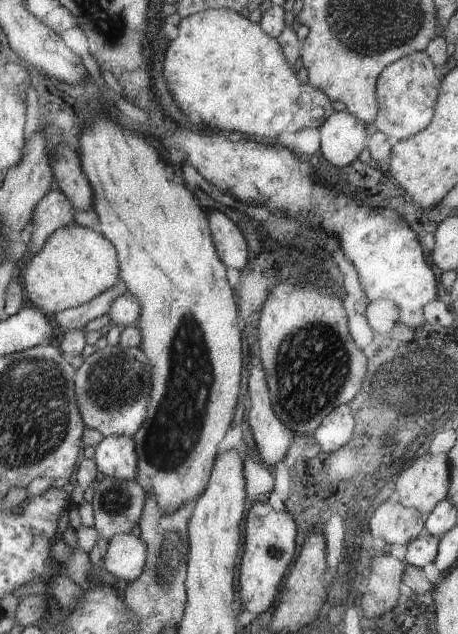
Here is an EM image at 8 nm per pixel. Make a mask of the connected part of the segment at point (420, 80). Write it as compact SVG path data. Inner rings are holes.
M426 51L414 53L390 65L378 79L378 101L380 101L380 115L376 121L378 131L390 135L394 143L408 141L410 137L416 137L418 133L426 131L436 117L440 89L442 81L436 73L436 63L430 59Z

